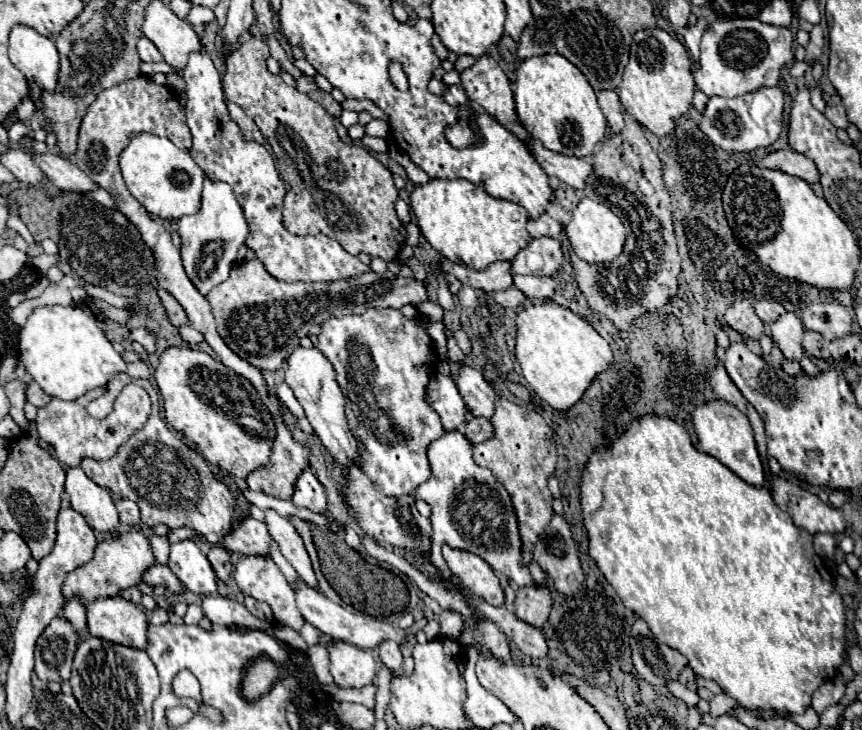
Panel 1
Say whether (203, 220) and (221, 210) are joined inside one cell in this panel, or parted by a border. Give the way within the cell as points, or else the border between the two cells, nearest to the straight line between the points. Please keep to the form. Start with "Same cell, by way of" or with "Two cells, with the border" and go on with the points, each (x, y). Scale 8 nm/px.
Same cell, by way of (203, 219)

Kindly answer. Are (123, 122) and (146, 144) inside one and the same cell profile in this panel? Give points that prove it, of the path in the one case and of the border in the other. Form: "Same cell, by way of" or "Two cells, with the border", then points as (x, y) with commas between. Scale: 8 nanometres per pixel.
Two cells, with the border (122, 176), (119, 164), (120, 155), (137, 134), (144, 132), (150, 135), (157, 135), (158, 137), (167, 137), (180, 149), (186, 149)

